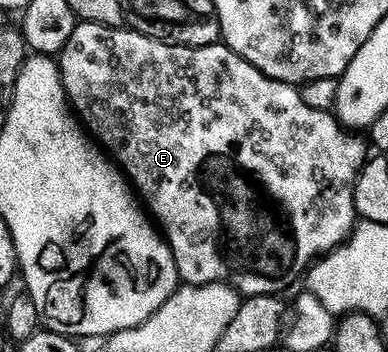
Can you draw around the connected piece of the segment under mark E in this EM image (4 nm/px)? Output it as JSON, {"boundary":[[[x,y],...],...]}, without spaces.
{"boundary":[[[80,21],[74,31],[70,31],[70,39],[66,39],[64,48],[58,54],[58,64],[64,94],[68,96],[73,114],[82,122],[83,128],[103,146],[107,156],[118,163],[147,212],[158,222],[162,236],[174,255],[177,278],[183,284],[205,285],[226,281],[249,297],[263,293],[279,294],[284,291],[280,289],[286,288],[296,276],[299,278],[317,258],[328,254],[351,236],[358,222],[352,188],[356,186],[356,176],[369,156],[369,146],[363,136],[349,131],[331,112],[314,111],[314,107],[306,107],[295,84],[267,77],[258,71],[258,67],[239,57],[223,43],[171,45],[168,41],[148,37],[137,29],[89,21]]]}

